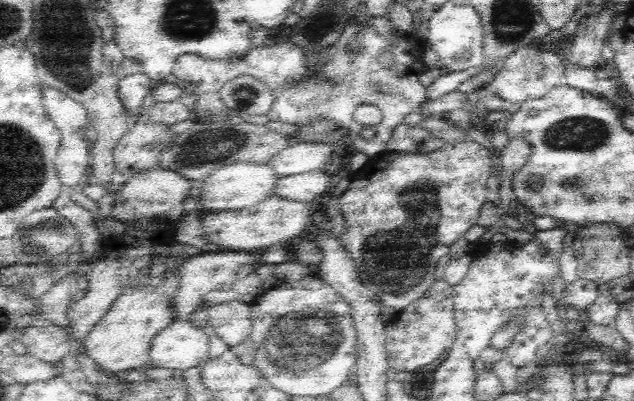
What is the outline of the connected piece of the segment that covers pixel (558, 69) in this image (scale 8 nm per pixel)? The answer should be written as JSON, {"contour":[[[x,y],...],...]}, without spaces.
{"contour":[[[531,45],[517,48],[517,51],[507,56],[502,68],[494,75],[488,89],[510,106],[521,105],[530,99],[539,99],[564,84],[561,58],[548,47]]]}

